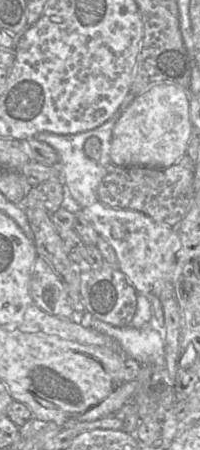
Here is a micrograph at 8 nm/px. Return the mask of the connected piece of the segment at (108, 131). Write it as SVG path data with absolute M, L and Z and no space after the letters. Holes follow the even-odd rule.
M129 92L123 99L119 109L116 113L107 120L101 126L93 129L84 131L77 134L69 135L58 135L50 132L41 132L35 136L40 142L45 142L53 147L60 156L60 162L58 164L59 178L62 180L63 185L67 191L68 196L68 209L74 214L78 209L83 207L89 207L98 201L97 189L102 177L105 175L105 167L111 163L110 149L112 131L115 123L121 116L121 114L127 109L129 104L135 99L135 95ZM90 137L97 137L100 140L100 157L99 161L94 161L86 156L84 152L84 143Z

